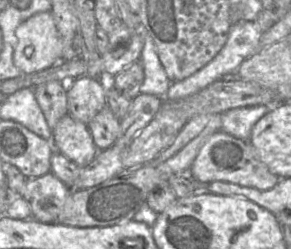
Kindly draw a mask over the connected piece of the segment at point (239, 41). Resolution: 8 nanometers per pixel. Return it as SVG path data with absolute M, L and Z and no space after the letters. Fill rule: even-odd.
M255 21L234 22L220 52L193 75L173 82L165 98L168 101L186 98L223 79L226 74L236 73L241 63L259 49L262 33Z

